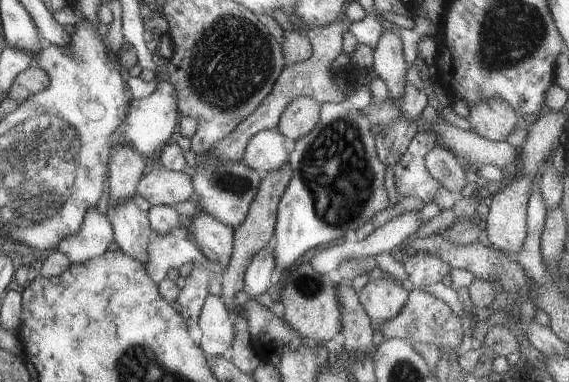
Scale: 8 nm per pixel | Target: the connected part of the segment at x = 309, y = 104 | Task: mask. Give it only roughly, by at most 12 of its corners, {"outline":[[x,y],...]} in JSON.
{"outline":[[311,97],[293,99],[278,129],[299,140],[317,125],[320,104]]}

